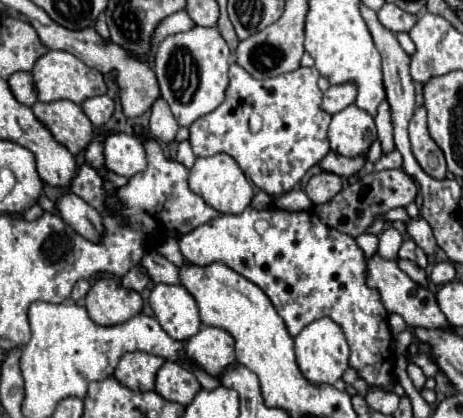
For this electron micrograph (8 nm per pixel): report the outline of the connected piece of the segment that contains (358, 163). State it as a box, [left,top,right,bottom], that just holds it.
[318,150,364,176]

